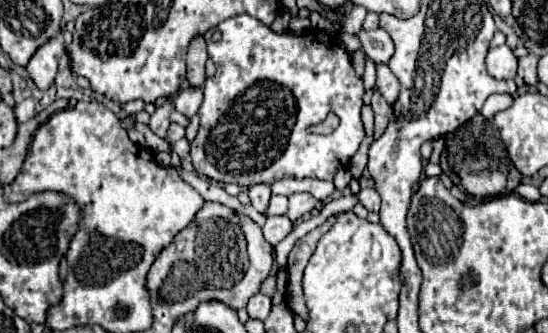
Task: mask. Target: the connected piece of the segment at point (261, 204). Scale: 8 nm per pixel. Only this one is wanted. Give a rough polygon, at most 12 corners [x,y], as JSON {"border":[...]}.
{"border":[[270,185],[248,189],[252,205],[266,215]]}

